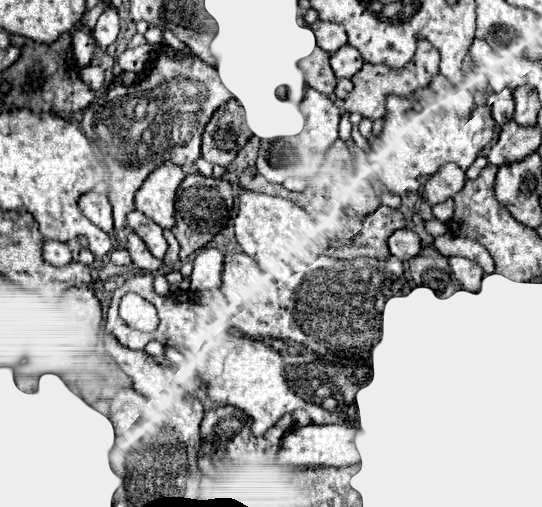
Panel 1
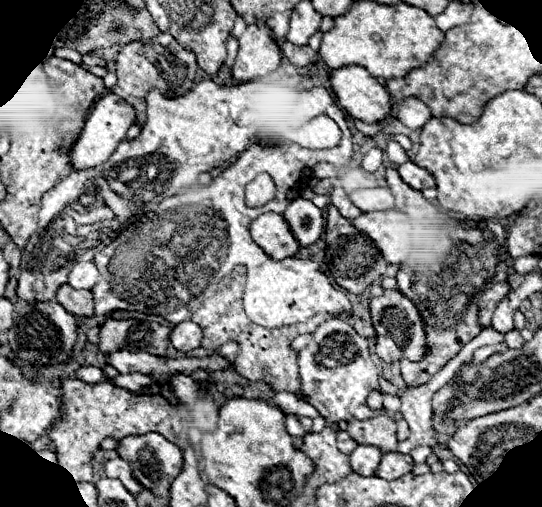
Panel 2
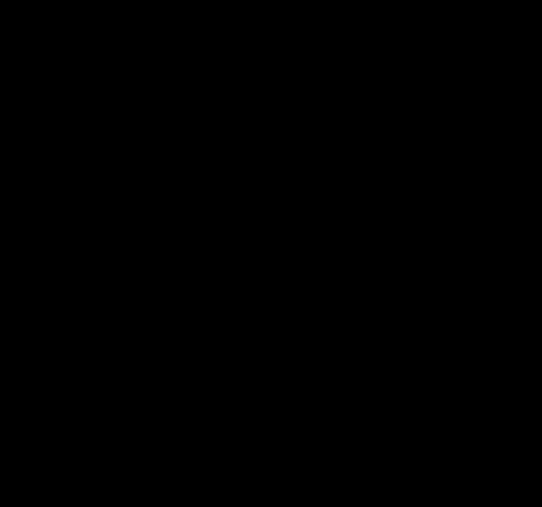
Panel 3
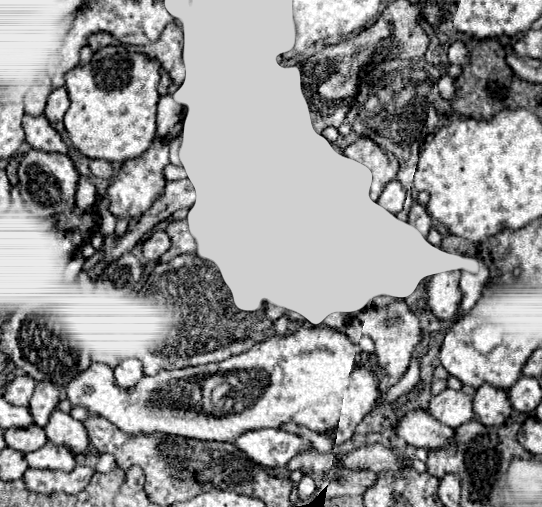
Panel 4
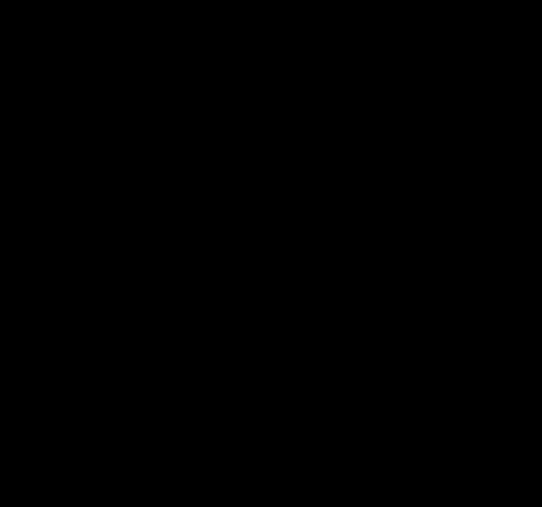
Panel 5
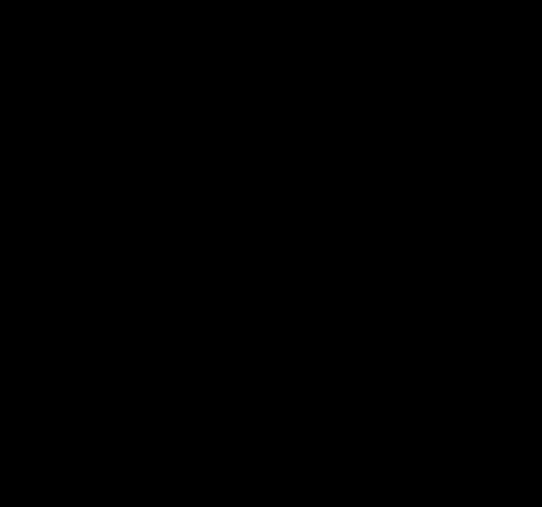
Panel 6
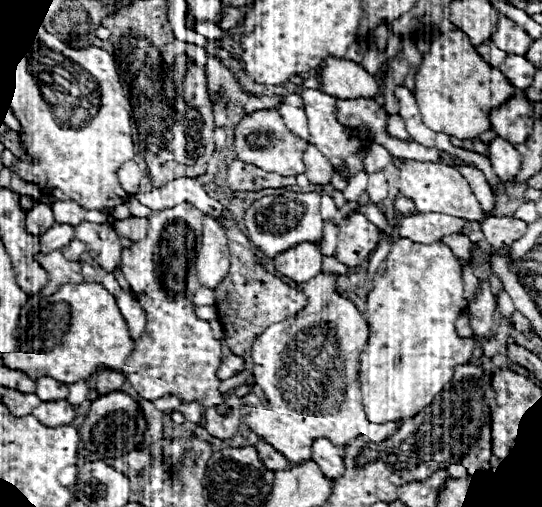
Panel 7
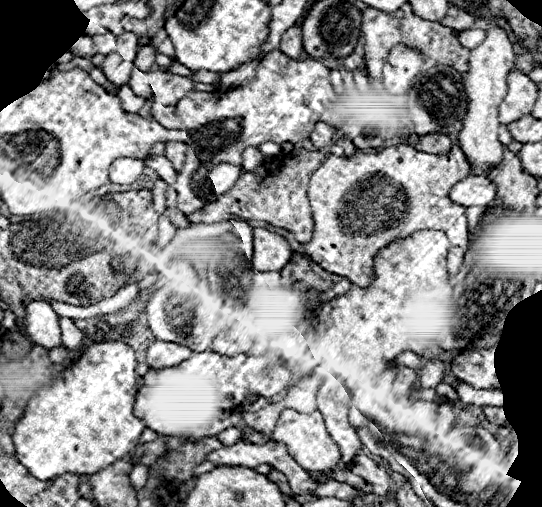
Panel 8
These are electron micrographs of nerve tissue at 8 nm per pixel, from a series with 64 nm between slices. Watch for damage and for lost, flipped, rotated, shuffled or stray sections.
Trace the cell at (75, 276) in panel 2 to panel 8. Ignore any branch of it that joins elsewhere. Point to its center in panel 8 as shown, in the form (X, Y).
(475, 190)

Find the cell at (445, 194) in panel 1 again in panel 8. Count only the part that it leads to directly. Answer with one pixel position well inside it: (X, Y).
(292, 42)

